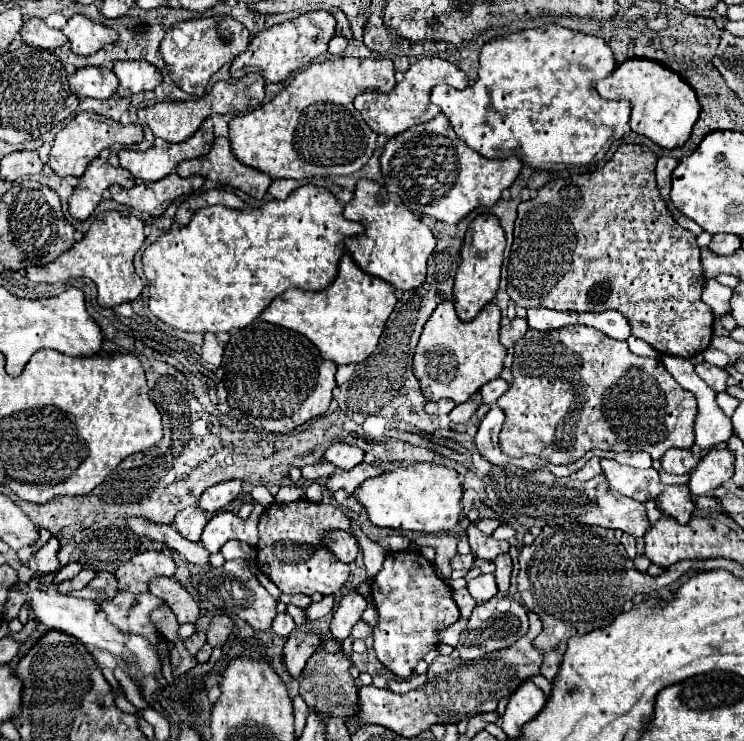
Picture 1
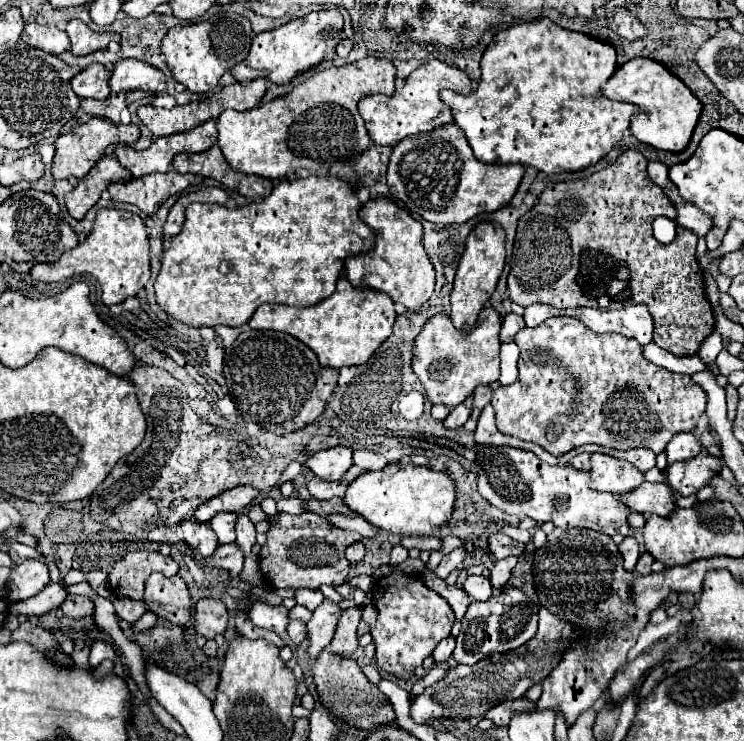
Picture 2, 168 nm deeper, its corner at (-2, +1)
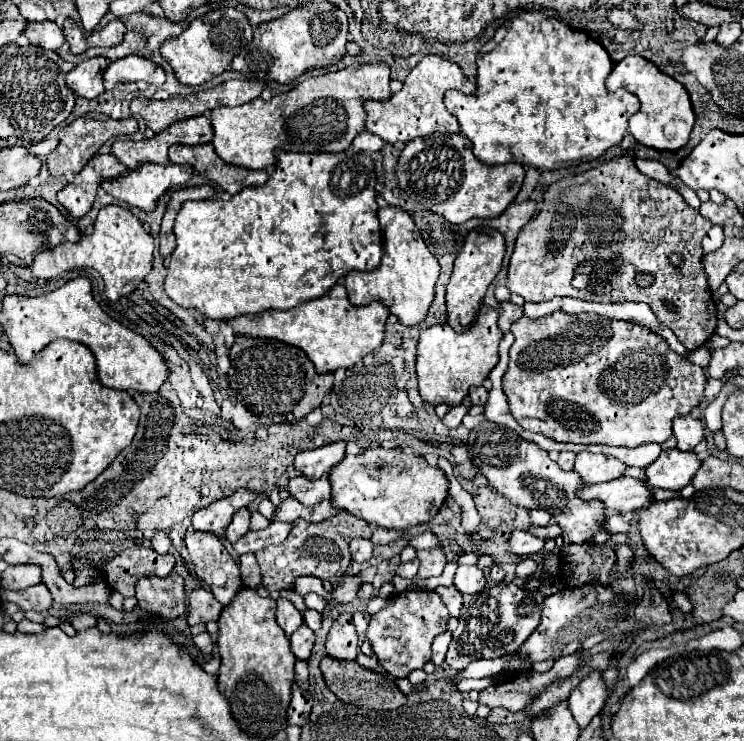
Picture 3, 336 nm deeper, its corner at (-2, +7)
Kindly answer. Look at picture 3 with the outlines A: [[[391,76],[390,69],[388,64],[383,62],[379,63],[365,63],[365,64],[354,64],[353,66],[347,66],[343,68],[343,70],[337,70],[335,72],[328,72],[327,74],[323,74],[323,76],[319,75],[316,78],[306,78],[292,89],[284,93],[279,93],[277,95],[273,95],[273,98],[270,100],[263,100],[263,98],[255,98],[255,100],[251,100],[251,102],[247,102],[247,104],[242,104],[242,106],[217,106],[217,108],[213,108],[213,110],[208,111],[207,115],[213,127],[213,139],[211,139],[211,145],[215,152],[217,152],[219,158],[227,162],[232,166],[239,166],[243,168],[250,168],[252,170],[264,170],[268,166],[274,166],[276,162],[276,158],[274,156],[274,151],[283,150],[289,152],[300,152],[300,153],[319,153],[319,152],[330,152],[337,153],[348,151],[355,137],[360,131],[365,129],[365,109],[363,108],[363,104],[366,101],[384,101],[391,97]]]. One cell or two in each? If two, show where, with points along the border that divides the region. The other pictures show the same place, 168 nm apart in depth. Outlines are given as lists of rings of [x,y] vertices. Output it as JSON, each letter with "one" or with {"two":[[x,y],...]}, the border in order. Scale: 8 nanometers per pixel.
{"A":"one"}

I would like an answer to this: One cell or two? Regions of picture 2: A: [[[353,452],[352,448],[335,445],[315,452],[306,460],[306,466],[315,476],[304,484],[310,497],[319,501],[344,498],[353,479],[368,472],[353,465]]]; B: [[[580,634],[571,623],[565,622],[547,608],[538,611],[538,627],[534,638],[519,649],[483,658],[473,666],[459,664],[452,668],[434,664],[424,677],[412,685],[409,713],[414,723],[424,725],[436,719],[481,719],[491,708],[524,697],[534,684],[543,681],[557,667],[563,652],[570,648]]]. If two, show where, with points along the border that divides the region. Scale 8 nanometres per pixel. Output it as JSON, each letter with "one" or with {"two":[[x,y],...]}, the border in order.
{"A":{"two":[[353,466],[338,479],[328,480],[315,477]]},"B":{"two":[[448,668],[443,677],[417,695],[411,696]]}}

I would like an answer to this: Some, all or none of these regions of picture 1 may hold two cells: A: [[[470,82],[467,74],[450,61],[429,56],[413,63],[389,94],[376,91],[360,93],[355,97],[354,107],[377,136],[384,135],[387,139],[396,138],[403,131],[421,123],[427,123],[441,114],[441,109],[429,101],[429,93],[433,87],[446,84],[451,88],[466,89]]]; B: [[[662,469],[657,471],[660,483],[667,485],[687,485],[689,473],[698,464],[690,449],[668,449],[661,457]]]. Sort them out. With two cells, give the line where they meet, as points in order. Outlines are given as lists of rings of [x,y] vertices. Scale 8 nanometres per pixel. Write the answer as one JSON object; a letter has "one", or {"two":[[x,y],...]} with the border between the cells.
{"A":"one","B":{"two":[[662,469],[674,474],[686,472],[688,474]]}}

